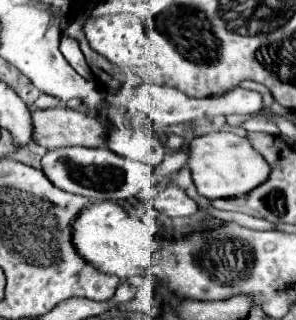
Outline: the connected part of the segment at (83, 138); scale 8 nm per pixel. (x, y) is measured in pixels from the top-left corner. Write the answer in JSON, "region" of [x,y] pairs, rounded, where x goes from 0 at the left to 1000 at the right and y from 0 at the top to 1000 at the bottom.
{"region":[[[193,331],[152,344],[105,344],[105,369],[111,444],[159,469],[206,456],[328,463],[355,450],[355,394],[334,375],[287,356],[280,344]]]}

